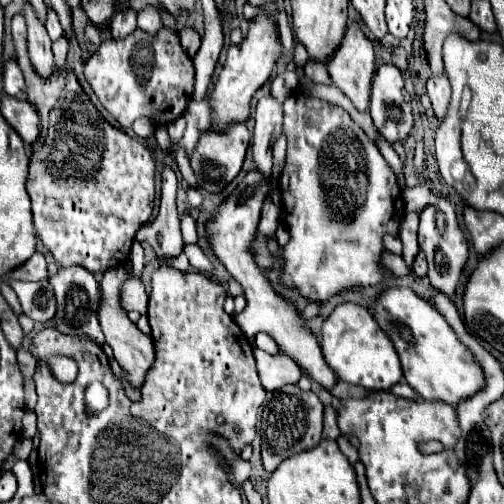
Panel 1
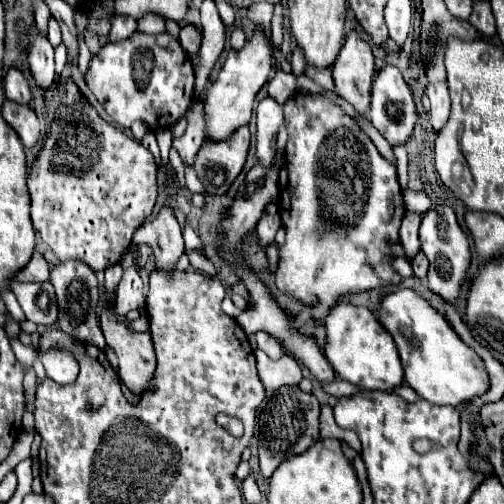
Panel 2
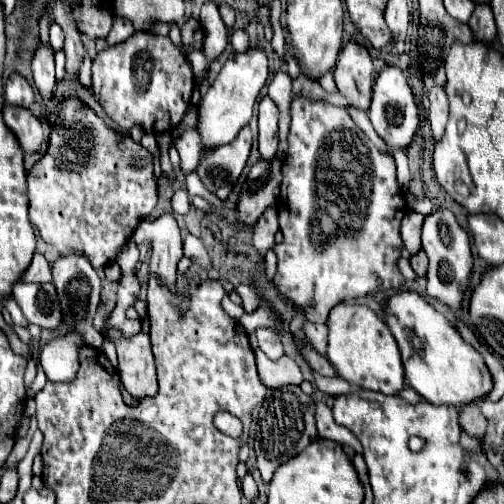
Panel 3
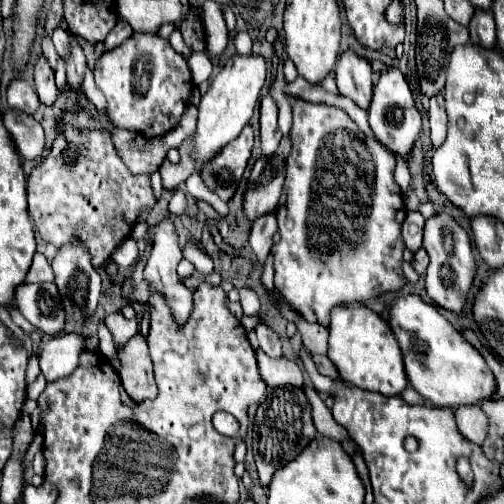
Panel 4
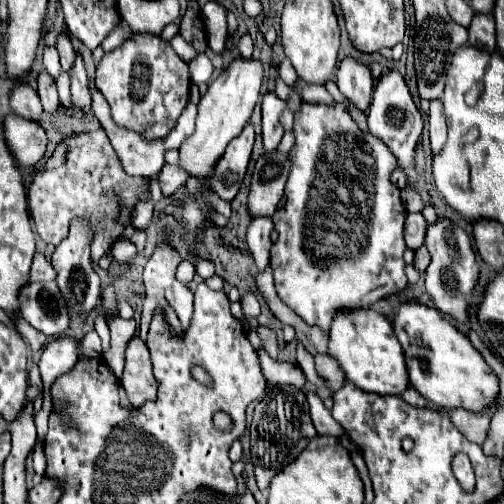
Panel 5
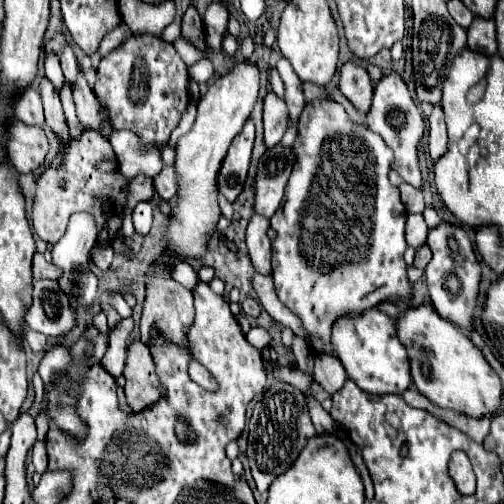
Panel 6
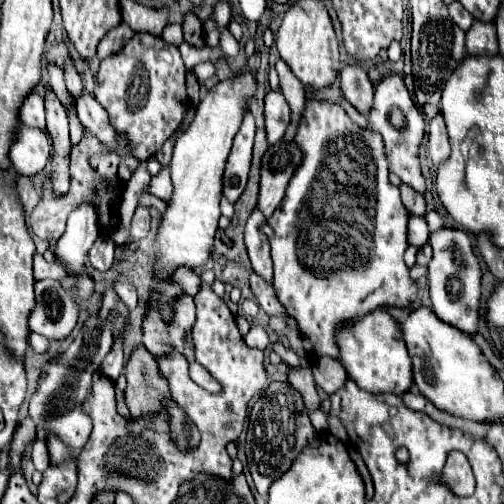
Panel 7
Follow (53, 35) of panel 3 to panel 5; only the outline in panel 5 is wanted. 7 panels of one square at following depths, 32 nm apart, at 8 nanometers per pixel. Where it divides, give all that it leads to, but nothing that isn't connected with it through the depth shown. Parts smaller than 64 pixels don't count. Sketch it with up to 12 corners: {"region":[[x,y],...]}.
{"region":[[62,34],[58,38],[60,64],[70,74],[74,64],[74,48]]}

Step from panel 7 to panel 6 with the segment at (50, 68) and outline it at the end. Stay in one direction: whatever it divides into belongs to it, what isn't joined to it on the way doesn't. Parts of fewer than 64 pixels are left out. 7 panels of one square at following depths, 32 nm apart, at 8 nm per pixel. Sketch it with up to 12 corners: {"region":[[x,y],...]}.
{"region":[[45,54],[44,68],[56,90],[64,80],[59,59]]}

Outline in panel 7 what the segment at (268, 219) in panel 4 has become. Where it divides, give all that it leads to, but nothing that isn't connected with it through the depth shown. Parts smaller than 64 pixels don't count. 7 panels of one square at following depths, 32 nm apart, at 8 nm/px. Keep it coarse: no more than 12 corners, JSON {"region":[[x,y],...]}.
{"region":[[253,212],[244,228],[254,272],[272,282],[268,238],[260,230],[266,221]]}

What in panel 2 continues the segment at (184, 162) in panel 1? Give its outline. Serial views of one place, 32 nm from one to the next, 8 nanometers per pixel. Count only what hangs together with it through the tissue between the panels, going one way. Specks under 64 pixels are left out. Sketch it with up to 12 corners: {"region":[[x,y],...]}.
{"region":[[184,166],[190,193],[207,194],[193,168]]}

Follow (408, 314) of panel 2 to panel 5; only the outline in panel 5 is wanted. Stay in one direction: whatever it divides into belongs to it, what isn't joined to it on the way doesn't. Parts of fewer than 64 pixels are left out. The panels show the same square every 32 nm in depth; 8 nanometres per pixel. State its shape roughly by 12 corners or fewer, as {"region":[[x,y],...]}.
{"region":[[436,308],[394,332],[410,384],[438,408],[486,412],[500,382]]}

